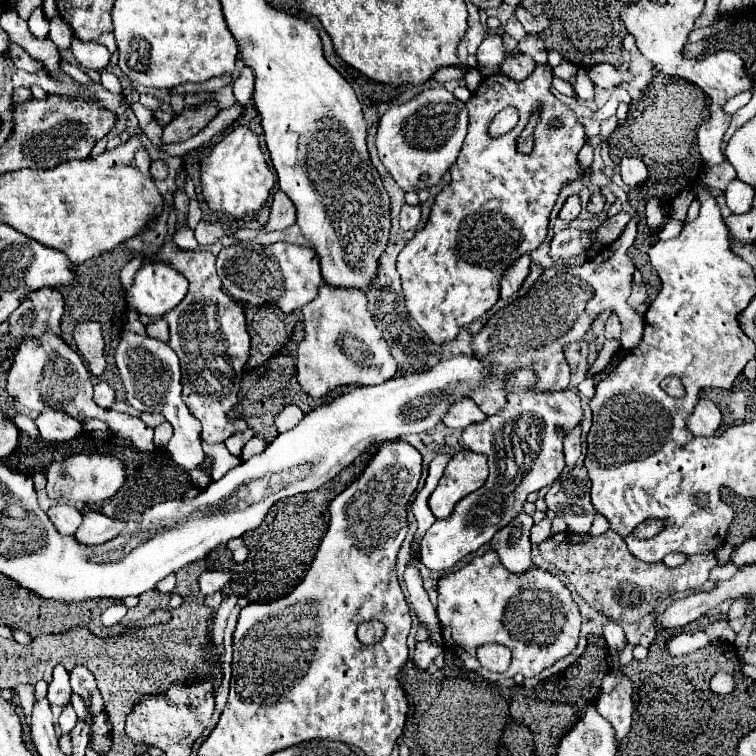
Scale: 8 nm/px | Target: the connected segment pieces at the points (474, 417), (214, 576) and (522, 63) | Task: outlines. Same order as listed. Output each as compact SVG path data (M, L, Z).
M460 398L454 402L454 406L448 410L448 414L444 416L444 424L450 426L450 428L456 428L456 430L462 430L470 424L478 424L478 422L484 422L486 420L486 414L474 404L472 398Z
M220 570L220 572L204 572L200 576L200 592L204 596L210 596L214 592L220 592L224 586L228 586L232 580L232 572L228 570Z
M514 52L512 56L508 56L508 58L502 62L500 70L502 70L504 76L508 76L508 78L512 78L512 80L526 80L526 78L530 76L530 72L534 70L534 66L536 66L536 64L532 62L532 58L524 56L524 54L520 54L520 52Z

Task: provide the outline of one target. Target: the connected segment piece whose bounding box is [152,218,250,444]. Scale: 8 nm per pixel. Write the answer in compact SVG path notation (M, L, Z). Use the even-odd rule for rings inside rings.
M176 218L168 220L168 234L162 250L152 256L156 260L168 260L180 270L188 282L188 300L182 300L172 312L164 314L170 326L170 346L180 358L182 366L182 398L192 416L202 424L202 440L208 444L224 442L236 432L244 432L248 424L242 418L228 418L230 408L236 404L240 382L244 378L244 364L250 356L250 336L244 322L244 308L236 304L224 290L216 274L216 256L208 251L178 250L172 244L172 226Z

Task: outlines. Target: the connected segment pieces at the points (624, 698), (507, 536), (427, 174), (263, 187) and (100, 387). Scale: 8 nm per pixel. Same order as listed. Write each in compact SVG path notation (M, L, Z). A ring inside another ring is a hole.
M616 670L616 688L612 692L602 692L598 698L598 712L616 730L616 740L626 738L633 720L632 680L626 680L624 672Z
M520 512L504 532L496 532L490 540L492 550L500 556L500 562L514 574L524 574L528 568L534 568L530 554L530 530L534 526L532 516Z
M428 88L406 104L390 108L378 126L378 154L396 184L404 192L432 188L442 182L442 176L454 164L460 146L468 132L466 104L454 98L446 88Z
M236 126L206 156L206 160L200 166L200 176L202 176L202 196L212 212L216 214L222 212L236 220L242 220L246 212L248 214L258 212L258 218L262 222L266 202L274 186L274 176L266 164L264 152L260 148L260 138L256 132L252 132L246 126Z
M98 382L94 386L94 402L98 406L104 406L104 408L112 408L112 404L116 402L116 394L114 394L114 388L108 386L106 382Z

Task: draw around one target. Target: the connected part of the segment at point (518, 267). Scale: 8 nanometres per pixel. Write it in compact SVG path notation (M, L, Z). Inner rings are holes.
M524 254L504 272L504 278L500 284L500 298L506 300L506 298L514 296L520 290L520 286L528 274L530 274L530 256Z

